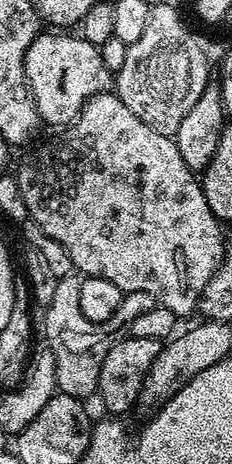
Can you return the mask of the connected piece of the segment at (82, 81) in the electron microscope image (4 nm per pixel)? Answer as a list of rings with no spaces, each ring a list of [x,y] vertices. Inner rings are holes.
[[[78,34],[54,35],[58,36],[39,35],[26,51],[26,84],[30,88],[30,97],[34,100],[41,123],[68,126],[91,98],[111,87],[112,73],[104,66],[99,45],[89,44]]]

